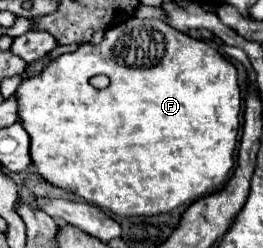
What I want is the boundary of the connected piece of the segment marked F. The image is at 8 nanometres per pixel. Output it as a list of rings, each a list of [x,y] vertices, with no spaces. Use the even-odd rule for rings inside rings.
[[[136,16],[128,18],[126,22],[112,26],[106,30],[104,40],[96,46],[82,44],[76,52],[62,54],[60,58],[52,60],[50,66],[42,70],[40,76],[26,78],[16,90],[18,96],[18,116],[24,124],[26,132],[30,134],[30,156],[36,164],[40,176],[48,180],[50,184],[58,184],[62,188],[76,190],[78,196],[88,200],[90,204],[96,204],[100,208],[108,208],[110,212],[118,216],[156,216],[162,212],[172,212],[174,208],[204,198],[206,194],[216,192],[226,182],[226,174],[230,172],[230,166],[234,162],[234,148],[236,148],[236,136],[240,128],[241,112],[241,88],[238,84],[238,72],[234,64],[230,64],[222,54],[218,54],[212,46],[208,46],[202,40],[190,38],[188,34],[172,28],[164,20],[140,20]],[[96,74],[106,74],[110,78],[110,86],[104,90],[96,90],[90,84],[90,78]]]

